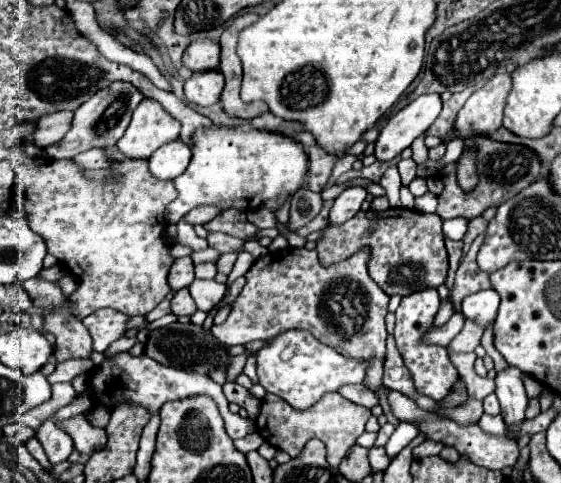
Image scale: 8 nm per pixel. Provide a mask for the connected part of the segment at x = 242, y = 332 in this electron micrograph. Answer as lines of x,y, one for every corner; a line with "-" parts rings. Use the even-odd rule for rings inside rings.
285,248
281,252
271,252
259,260
253,262
253,266
247,270
245,278
247,284
243,292
237,296
233,302
233,310
229,318
221,326
213,326
213,336
221,340
225,346
235,346
235,344
247,344
253,340
269,340
275,338
281,332
287,332
291,328
295,330
309,330
319,342
333,346
345,356
361,358
361,360
371,360
369,368
369,378
365,378
365,386
371,390
377,390
381,384
383,376
383,358
385,358
385,314
387,314
387,304
389,296
371,280
367,272
367,262
371,258
371,250
361,248
347,260
341,260
329,268
321,266
317,260
315,250
307,248
-
347,326
353,328
353,332
347,332

